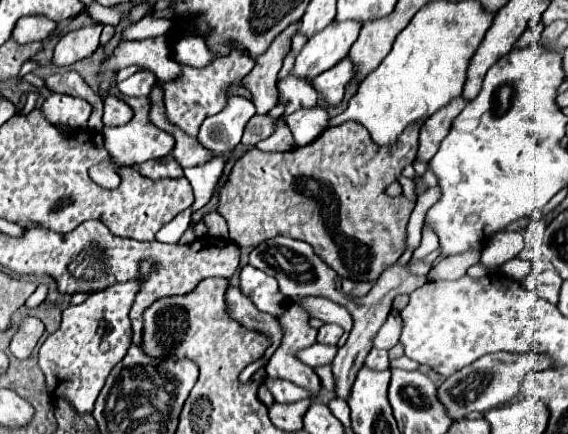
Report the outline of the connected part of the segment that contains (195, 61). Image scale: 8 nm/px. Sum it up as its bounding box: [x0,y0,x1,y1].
[176,31,212,67]

